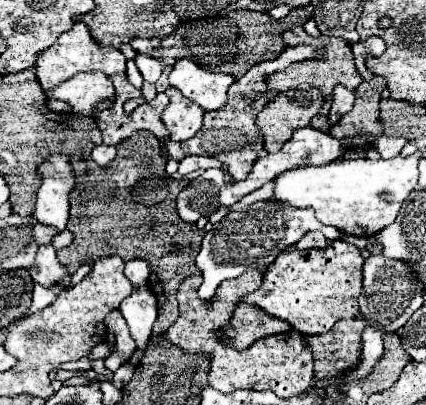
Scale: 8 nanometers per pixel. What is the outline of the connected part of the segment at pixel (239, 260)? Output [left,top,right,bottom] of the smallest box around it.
[195,201,343,301]

